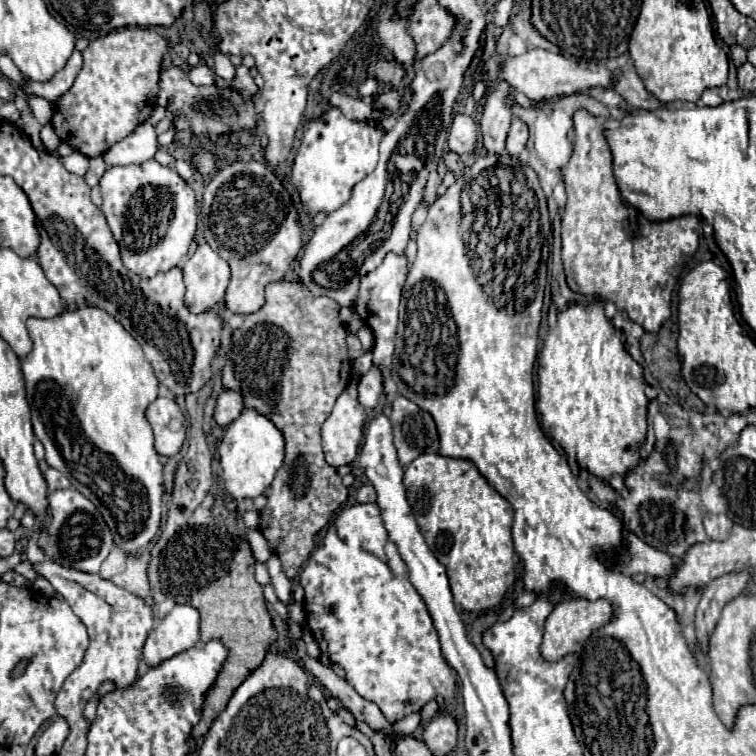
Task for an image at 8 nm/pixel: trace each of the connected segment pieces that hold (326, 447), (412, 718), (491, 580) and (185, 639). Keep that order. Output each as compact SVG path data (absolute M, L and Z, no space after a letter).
M349 383L339 395L331 415L321 425L323 453L331 467L349 465L357 457L365 419L365 409L357 401L357 385Z
M411 713L411 715L403 717L401 721L395 721L395 723L393 723L393 733L395 733L395 737L411 735L411 733L415 733L415 729L419 727L419 723L421 723L419 713Z
M423 453L405 467L403 483L417 525L447 569L451 593L465 611L495 607L515 583L515 549L511 541L513 507L467 459Z
M175 605L173 611L149 633L143 647L147 667L157 667L165 659L187 651L199 643L199 613L191 605Z

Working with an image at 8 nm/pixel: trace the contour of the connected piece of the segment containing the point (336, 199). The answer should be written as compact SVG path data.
M335 107L307 123L291 167L291 181L309 217L315 217L317 213L333 213L349 201L355 183L363 181L375 169L381 139L383 129L377 121L353 121Z

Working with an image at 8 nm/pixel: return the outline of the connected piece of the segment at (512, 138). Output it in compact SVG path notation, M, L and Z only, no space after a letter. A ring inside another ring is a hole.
M513 119L509 135L507 135L507 151L511 155L519 155L527 143L527 125L521 119Z

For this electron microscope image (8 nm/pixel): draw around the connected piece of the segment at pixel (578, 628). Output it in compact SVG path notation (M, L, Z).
M573 597L573 599L557 603L553 613L545 621L545 635L543 635L543 645L541 645L543 659L557 661L569 653L581 653L583 643L589 639L589 635L601 629L605 623L609 623L609 619L613 619L613 603L609 603L609 599L587 601L581 597Z

